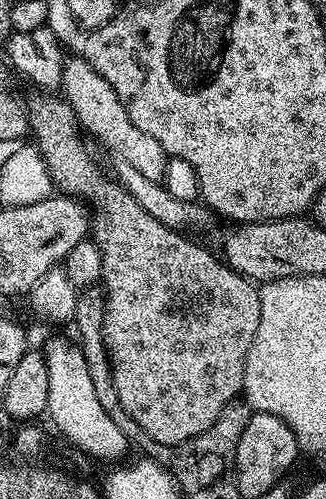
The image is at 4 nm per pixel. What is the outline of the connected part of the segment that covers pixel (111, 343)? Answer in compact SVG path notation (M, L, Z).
M66 99L58 100L30 102L29 116L31 127L29 133L32 138L35 136L33 138L34 144L45 159L54 188L60 194L69 197L78 197L80 201L86 203L93 210L89 233L97 243L97 247L101 251L101 259L103 260L101 288L107 296L103 337L110 355L113 382L116 384L117 394L119 399L121 399L121 404L125 407L125 411L133 419L134 428L139 433L149 435L149 439L153 439L162 445L180 445L197 435L201 435L205 431L209 431L209 427L213 427L213 423L217 423L217 419L221 415L223 408L230 401L236 400L242 394L245 359L249 355L249 347L253 347L253 335L257 335L257 323L261 323L259 290L247 278L242 277L240 273L233 272L228 267L227 262L220 259L216 254L215 258L209 250L202 249L197 242L190 241L187 237L182 237L184 234L178 228L170 229L169 227L165 227L165 223L153 219L153 215L149 215L149 211L145 211L145 207L141 207L141 203L137 203L137 199L133 199L133 195L129 195L129 191L125 191L125 187L121 187L119 182L112 179L108 174L107 178L99 170L98 163L91 158L91 153L87 150L86 143L83 142L84 134L81 132L77 115L71 110L71 104Z

